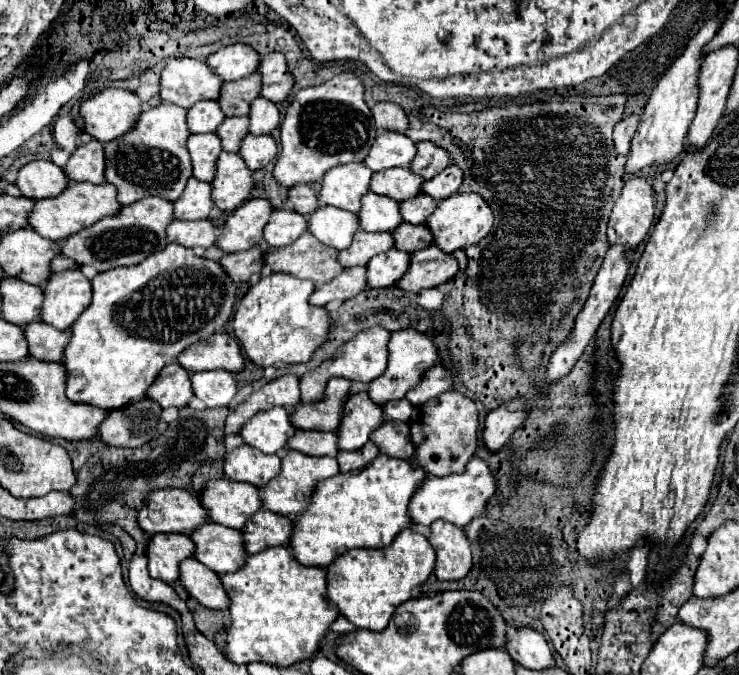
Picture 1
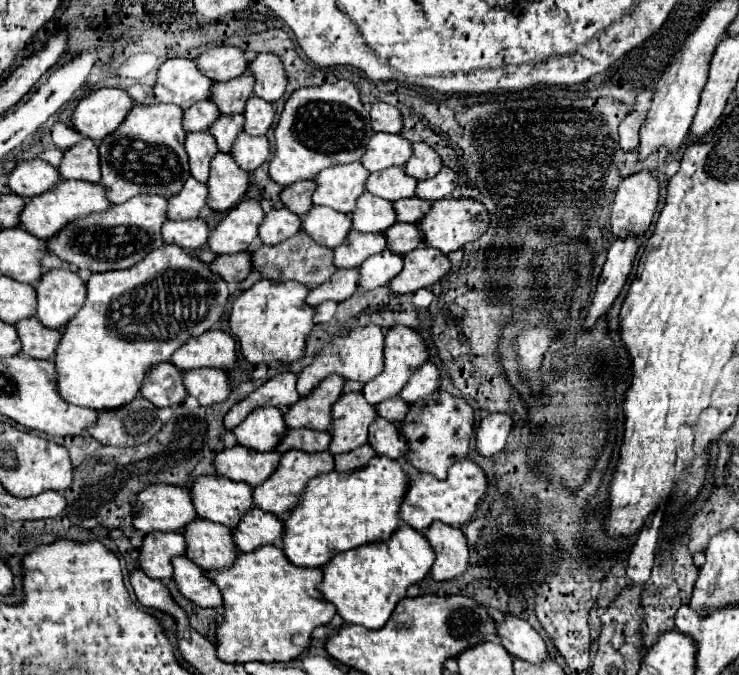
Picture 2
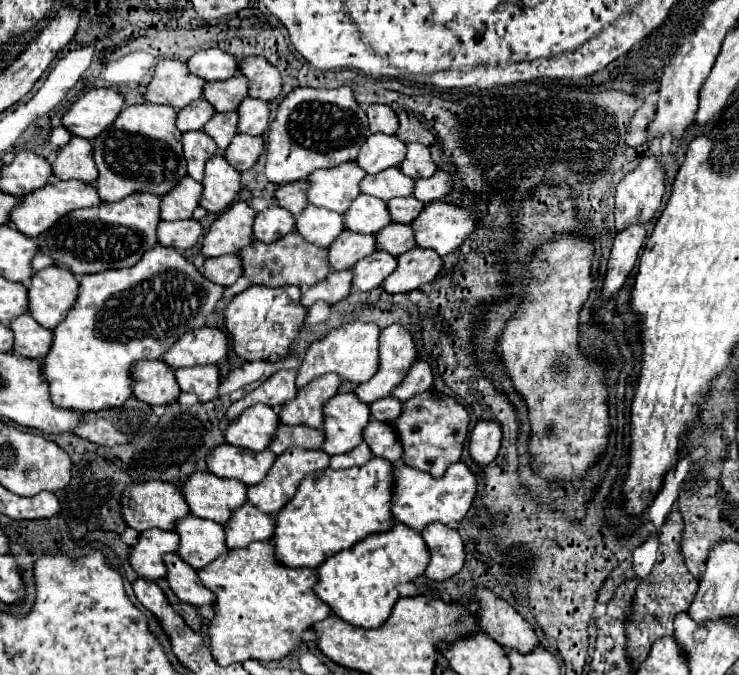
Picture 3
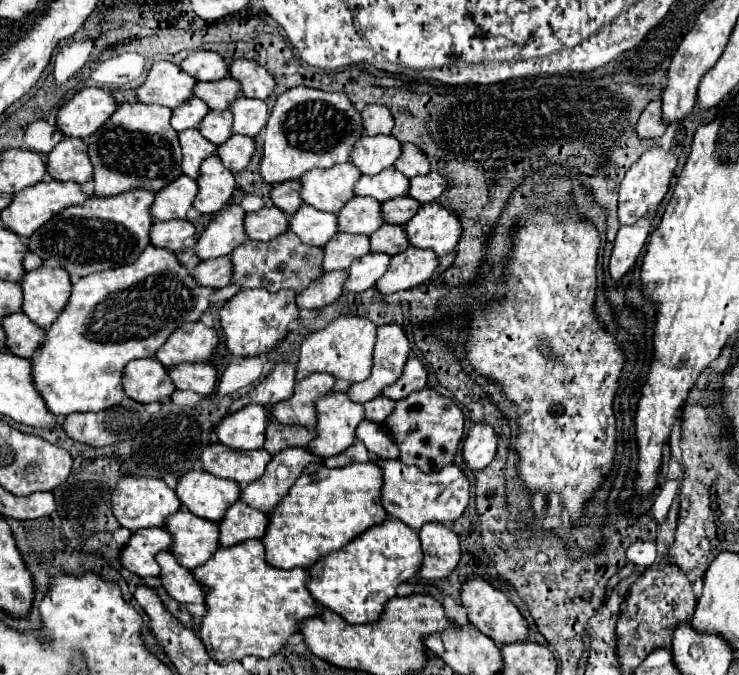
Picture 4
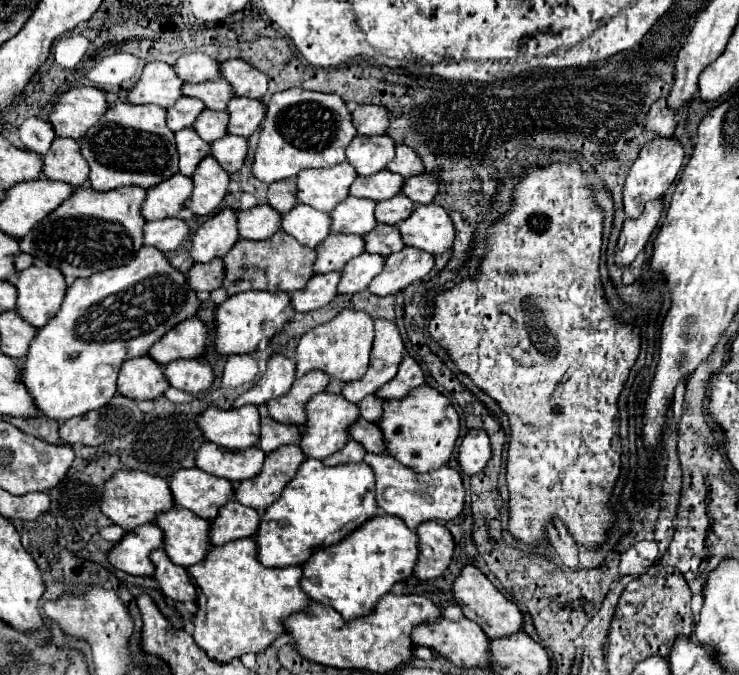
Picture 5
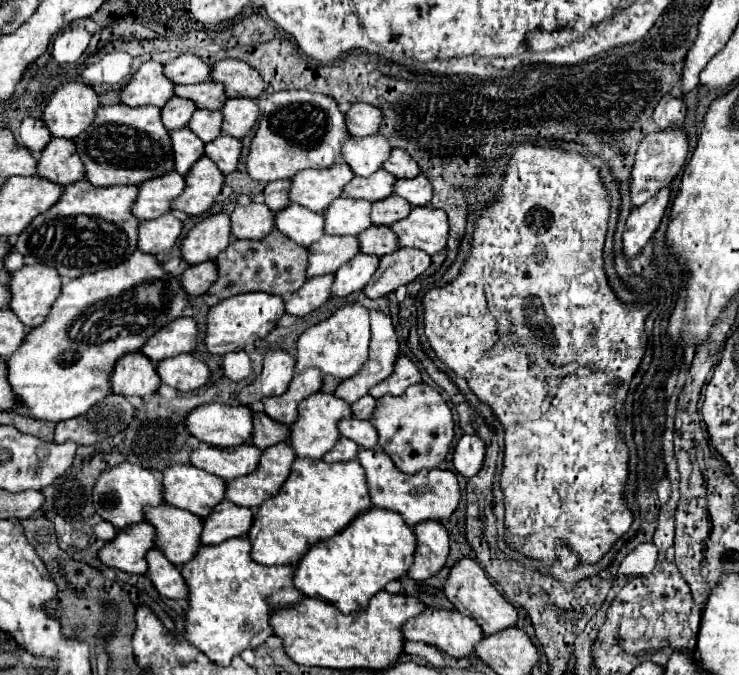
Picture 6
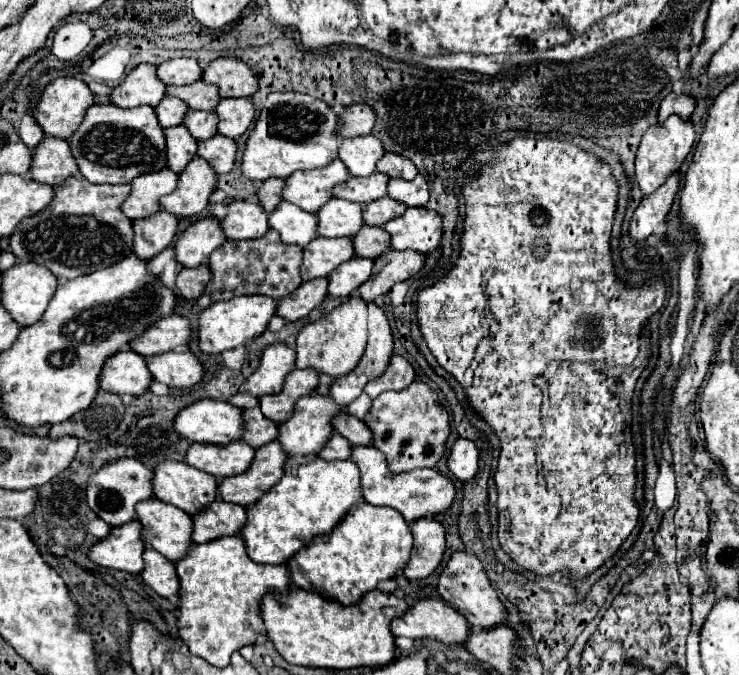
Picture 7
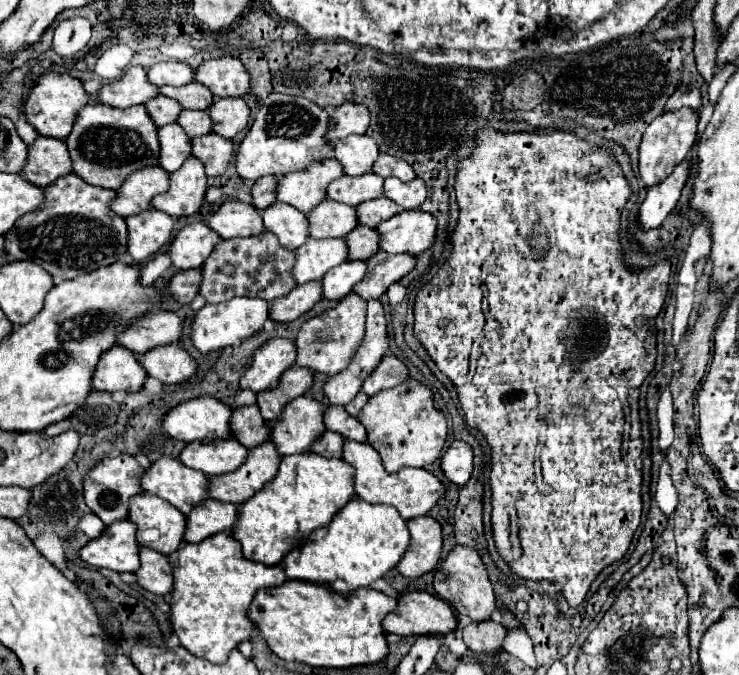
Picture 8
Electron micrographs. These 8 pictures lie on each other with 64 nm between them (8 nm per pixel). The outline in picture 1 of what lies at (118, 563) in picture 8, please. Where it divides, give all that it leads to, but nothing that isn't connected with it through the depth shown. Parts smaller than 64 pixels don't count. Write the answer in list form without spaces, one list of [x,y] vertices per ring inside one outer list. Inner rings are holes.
[[[168,534],[152,536],[146,546],[148,572],[152,578],[164,580],[166,584],[176,582],[180,576],[180,562],[190,558],[194,552],[194,542],[186,534]]]

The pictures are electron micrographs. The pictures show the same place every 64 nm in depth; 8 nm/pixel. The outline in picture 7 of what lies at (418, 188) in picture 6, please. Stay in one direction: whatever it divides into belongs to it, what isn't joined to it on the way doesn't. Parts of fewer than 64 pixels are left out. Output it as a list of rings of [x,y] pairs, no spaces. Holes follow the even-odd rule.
[[[420,174],[410,182],[400,180],[400,178],[390,178],[388,196],[410,208],[420,208],[428,202],[428,184],[426,184],[424,176],[420,176]]]

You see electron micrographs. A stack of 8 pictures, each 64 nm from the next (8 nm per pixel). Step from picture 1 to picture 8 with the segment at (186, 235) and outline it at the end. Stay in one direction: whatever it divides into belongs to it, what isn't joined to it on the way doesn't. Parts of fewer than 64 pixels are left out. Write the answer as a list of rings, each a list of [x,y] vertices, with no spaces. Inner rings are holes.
[[[144,210],[126,218],[128,224],[128,254],[140,264],[170,242],[174,218],[158,210]]]

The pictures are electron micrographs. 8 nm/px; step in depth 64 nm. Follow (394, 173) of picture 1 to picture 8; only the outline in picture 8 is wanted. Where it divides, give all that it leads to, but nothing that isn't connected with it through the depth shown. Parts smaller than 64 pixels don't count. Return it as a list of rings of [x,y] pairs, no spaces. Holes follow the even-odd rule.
[[[372,172],[358,178],[342,176],[340,180],[334,180],[332,184],[328,184],[328,198],[350,206],[358,206],[366,200],[380,198],[382,194],[384,194],[384,178]]]

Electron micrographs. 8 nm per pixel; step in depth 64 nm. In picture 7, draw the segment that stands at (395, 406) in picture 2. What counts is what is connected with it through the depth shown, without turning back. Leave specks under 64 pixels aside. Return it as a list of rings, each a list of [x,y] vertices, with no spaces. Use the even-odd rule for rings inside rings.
[[[360,394],[360,396],[358,396],[354,402],[352,402],[352,404],[348,404],[346,412],[362,420],[362,418],[364,418],[364,414],[370,410],[370,404],[372,404],[370,396],[366,396],[366,394]]]

